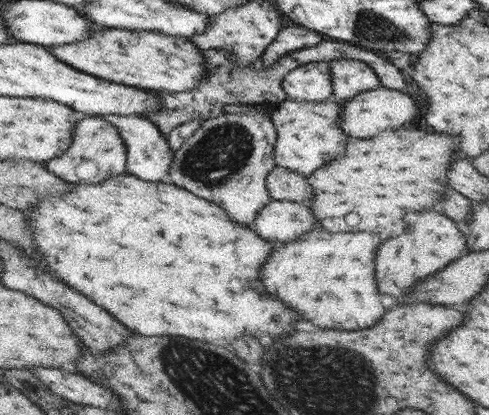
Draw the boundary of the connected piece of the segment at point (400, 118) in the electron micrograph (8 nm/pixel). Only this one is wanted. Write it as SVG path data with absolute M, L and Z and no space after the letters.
M384 86L364 91L362 94L358 94L354 98L341 103L344 103L342 105L342 128L350 136L354 136L354 139L370 138L370 136L382 134L384 131L402 127L404 122L414 120L416 112L418 112L414 98L410 98L408 94L402 94L398 90L384 88Z

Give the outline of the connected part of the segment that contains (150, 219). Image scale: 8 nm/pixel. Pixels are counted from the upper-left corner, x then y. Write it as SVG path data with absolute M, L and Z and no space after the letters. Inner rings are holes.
M126 172L124 175L110 177L110 180L104 180L102 184L71 183L68 192L60 193L60 198L58 195L52 196L50 200L42 198L34 209L24 211L28 212L30 220L34 220L34 240L38 240L38 248L42 248L42 258L44 258L48 270L56 272L56 276L64 284L68 284L76 292L84 294L86 298L90 298L94 304L106 308L120 324L128 326L130 330L136 330L138 334L144 334L144 336L168 334L168 336L186 336L192 340L206 340L206 342L214 342L214 340L232 342L234 338L240 338L242 334L254 334L254 330L266 332L270 336L282 336L284 328L296 320L294 318L296 312L290 308L286 310L282 302L272 300L272 296L268 296L264 292L264 286L258 280L258 270L264 264L264 260L268 258L270 250L274 248L274 243L262 237L253 227L234 224L230 220L229 213L221 205L196 196L193 192L188 192L173 182L142 180L141 177Z

